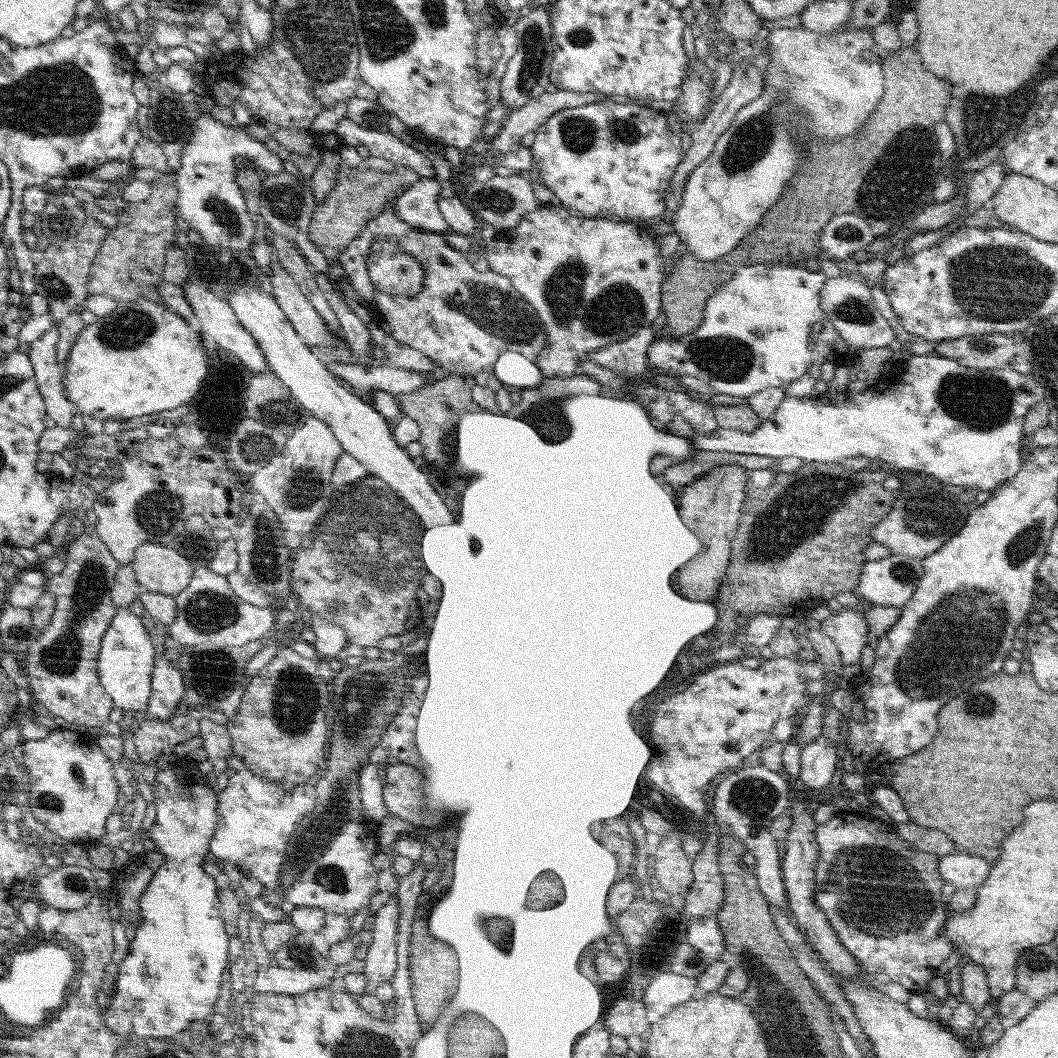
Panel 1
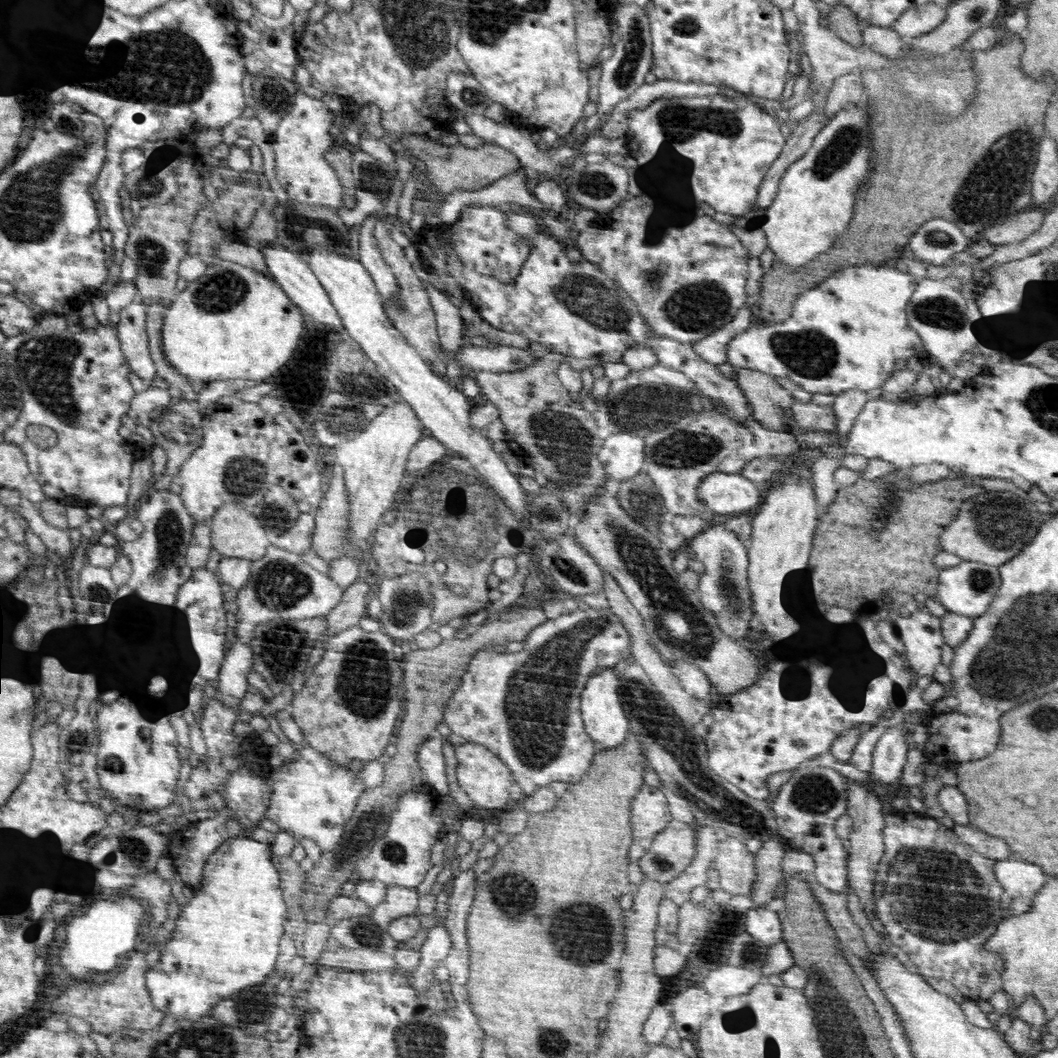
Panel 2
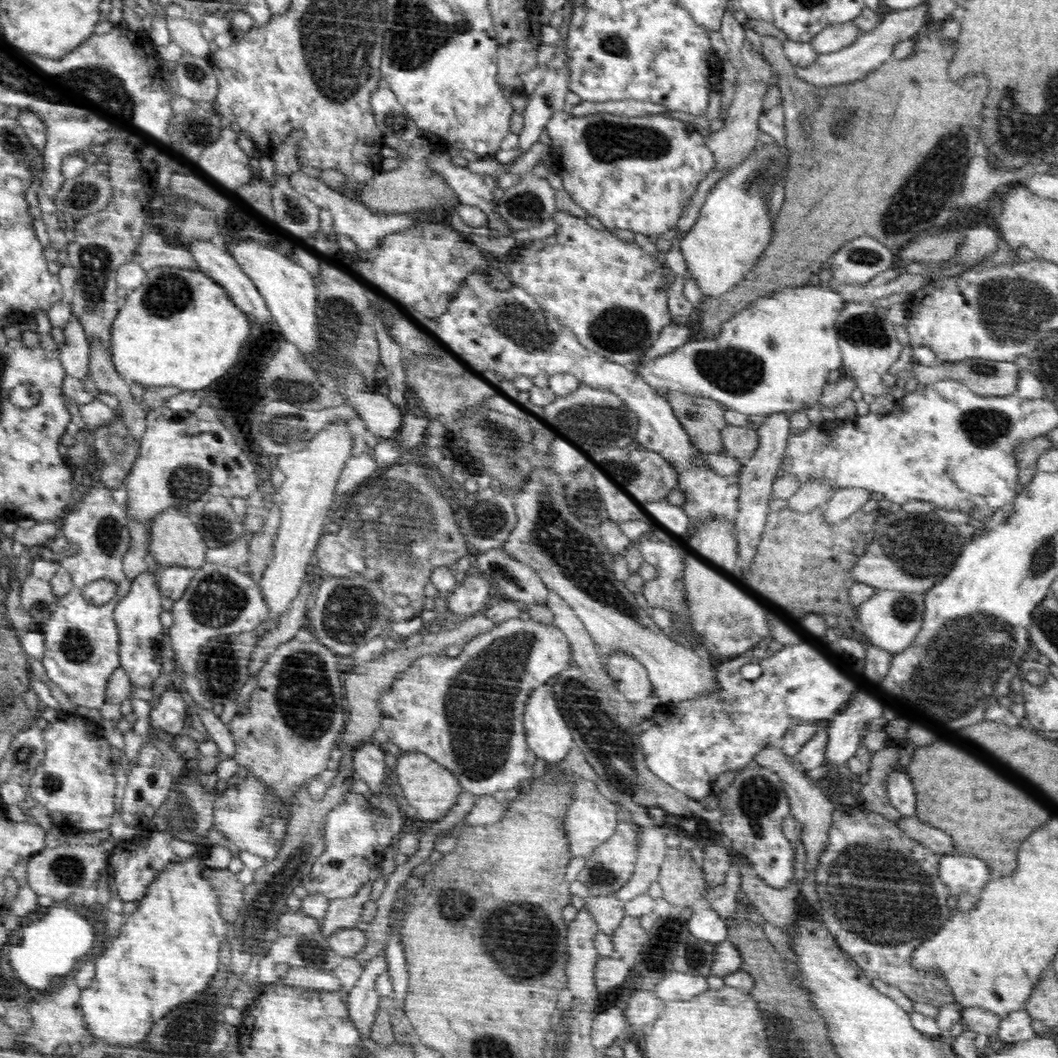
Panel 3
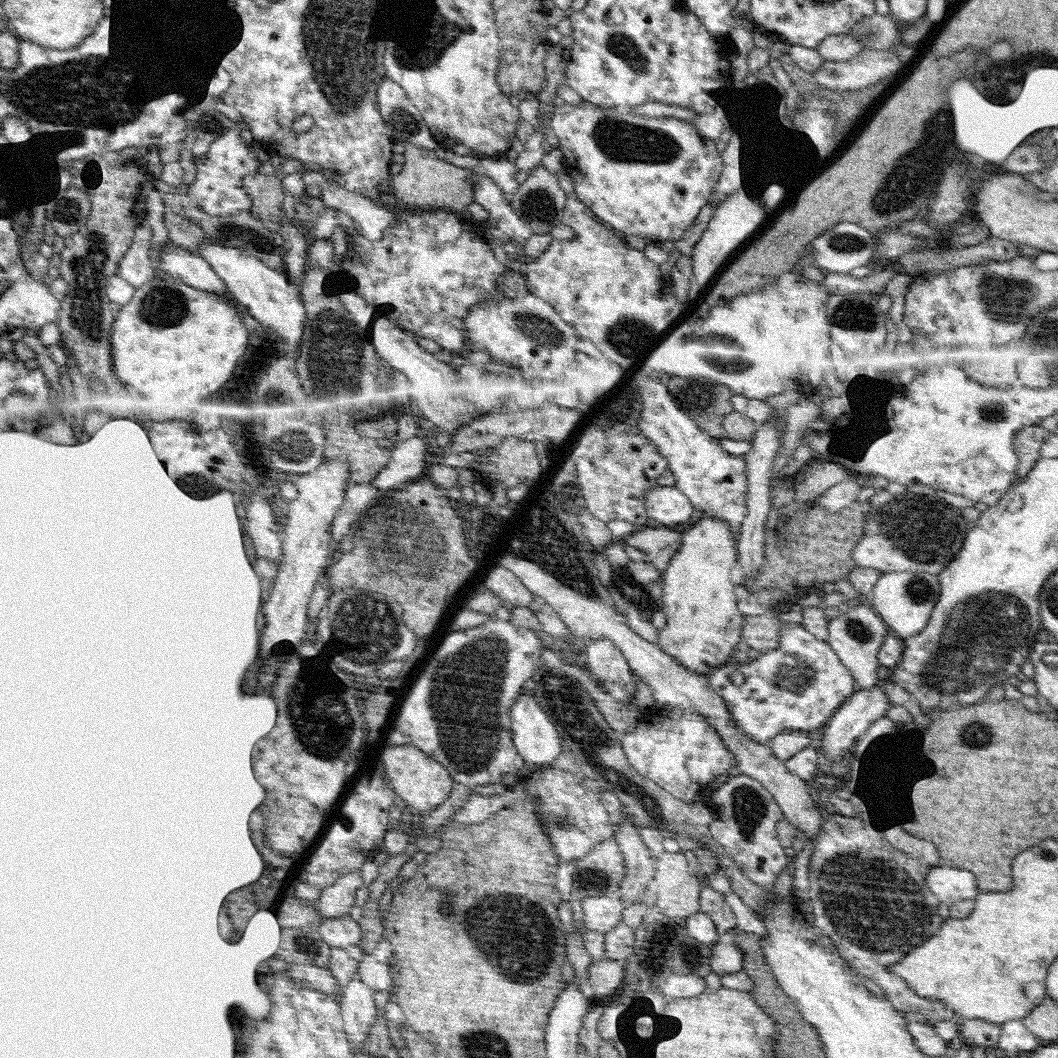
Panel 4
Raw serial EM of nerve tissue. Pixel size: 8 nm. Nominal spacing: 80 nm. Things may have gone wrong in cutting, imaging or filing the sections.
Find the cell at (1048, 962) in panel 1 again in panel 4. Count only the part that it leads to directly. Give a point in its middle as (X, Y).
(1045, 1022)

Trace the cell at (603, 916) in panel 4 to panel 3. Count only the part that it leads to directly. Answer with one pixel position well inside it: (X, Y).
(609, 912)

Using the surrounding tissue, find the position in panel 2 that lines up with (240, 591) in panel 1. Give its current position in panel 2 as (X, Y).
(316, 563)

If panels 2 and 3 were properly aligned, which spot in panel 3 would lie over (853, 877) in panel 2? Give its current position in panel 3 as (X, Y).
(798, 879)

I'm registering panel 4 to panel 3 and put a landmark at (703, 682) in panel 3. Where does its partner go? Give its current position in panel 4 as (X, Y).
(688, 686)

